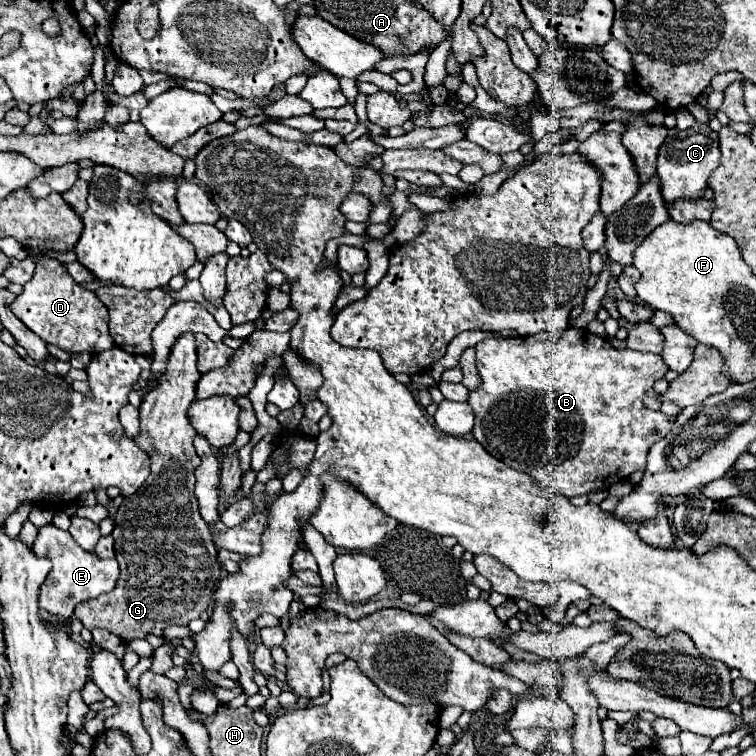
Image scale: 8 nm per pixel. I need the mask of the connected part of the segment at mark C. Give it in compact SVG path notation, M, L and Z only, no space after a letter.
M704 128L704 130L684 130L676 132L674 136L668 136L658 152L658 176L662 182L662 194L666 202L688 198L696 200L704 194L708 186L708 178L718 168L722 158L720 144L718 144L718 132Z

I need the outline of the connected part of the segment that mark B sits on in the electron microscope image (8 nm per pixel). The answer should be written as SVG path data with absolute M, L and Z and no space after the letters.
M564 330L560 332L550 332L544 336L526 336L526 338L490 338L490 340L482 340L476 344L476 366L478 372L482 376L482 386L472 390L468 396L468 404L474 410L474 430L472 436L486 448L488 454L492 454L496 460L504 462L506 466L518 470L518 472L526 472L530 474L544 490L552 492L552 494L562 494L562 496L582 496L582 494L590 494L590 492L598 492L598 490L606 490L608 486L626 480L632 472L636 470L644 470L646 468L646 456L648 450L652 448L652 444L656 444L658 440L662 440L670 428L672 428L672 416L664 414L662 410L650 410L642 400L646 396L648 390L652 390L654 382L664 378L664 374L668 372L666 362L662 360L660 354L650 354L650 352L636 352L630 348L618 350L614 346L610 346L604 338L596 336L596 334L588 334L586 330L568 330L564 336Z

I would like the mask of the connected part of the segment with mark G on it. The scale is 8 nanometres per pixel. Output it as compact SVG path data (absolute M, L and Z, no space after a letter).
M184 332L174 348L170 350L166 372L158 378L158 386L150 390L140 406L140 434L134 438L138 446L150 454L152 458L152 474L142 484L142 488L124 498L118 514L114 518L116 526L112 532L116 546L116 560L120 562L120 578L112 592L102 594L94 600L78 604L74 610L76 620L84 624L84 628L106 628L108 632L120 636L124 642L130 638L144 638L148 632L162 636L164 628L170 624L188 624L208 608L212 602L212 592L216 588L216 580L222 576L222 568L216 560L216 548L210 540L210 528L202 520L198 512L198 502L194 496L196 476L194 470L200 466L200 456L196 454L192 440L196 436L194 426L190 424L188 408L196 400L196 382L200 380L200 372L196 368L196 342L192 332Z

